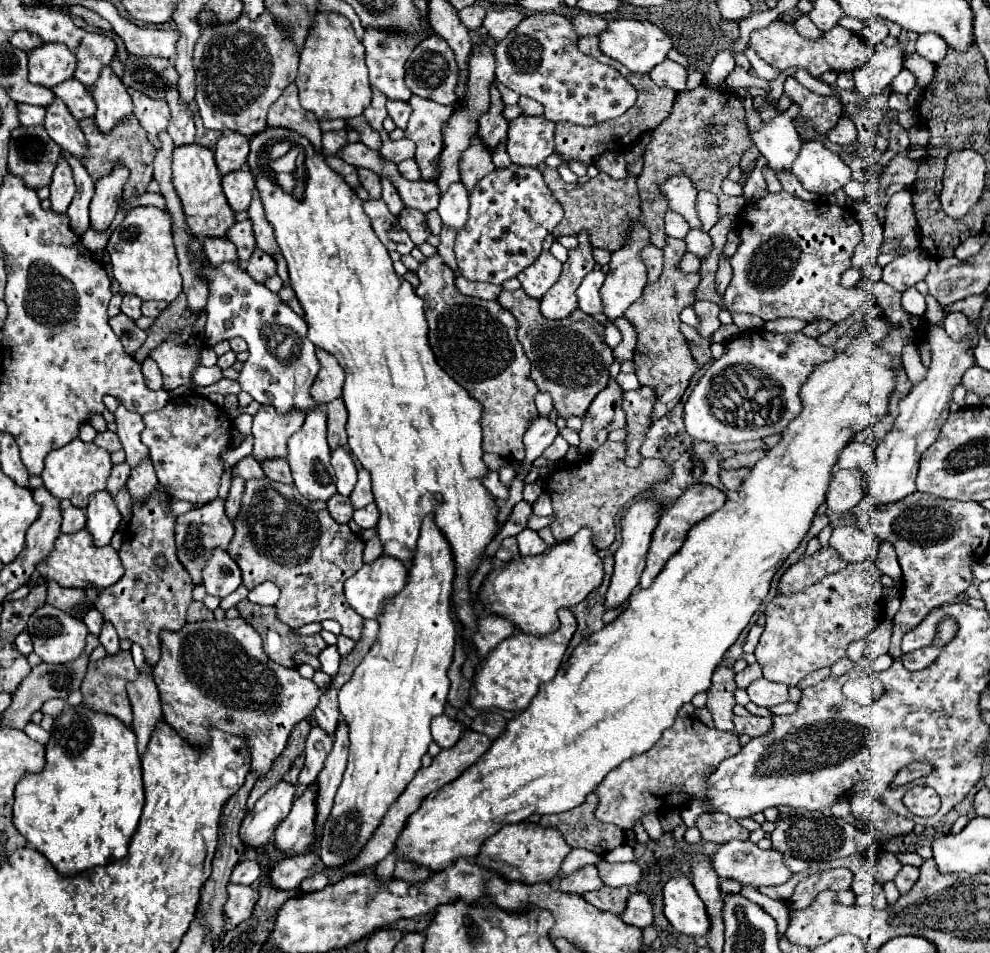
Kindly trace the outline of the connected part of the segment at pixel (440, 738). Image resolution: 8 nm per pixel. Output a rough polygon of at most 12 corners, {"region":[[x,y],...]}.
{"region":[[445,714],[431,722],[433,740],[451,748],[465,726]]}

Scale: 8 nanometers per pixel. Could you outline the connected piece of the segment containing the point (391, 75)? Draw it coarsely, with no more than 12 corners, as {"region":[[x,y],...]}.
{"region":[[365,28],[369,80],[391,100],[411,98],[403,66],[417,40]]}

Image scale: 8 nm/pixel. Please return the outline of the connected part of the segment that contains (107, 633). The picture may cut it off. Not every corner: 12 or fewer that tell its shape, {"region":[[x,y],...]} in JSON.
{"region":[[103,624],[99,642],[109,654],[119,652],[119,636],[113,624]]}

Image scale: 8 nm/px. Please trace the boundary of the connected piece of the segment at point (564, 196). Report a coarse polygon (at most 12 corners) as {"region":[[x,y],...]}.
{"region":[[545,168],[565,218],[553,238],[589,232],[615,252],[639,218],[635,176],[567,184]]}

